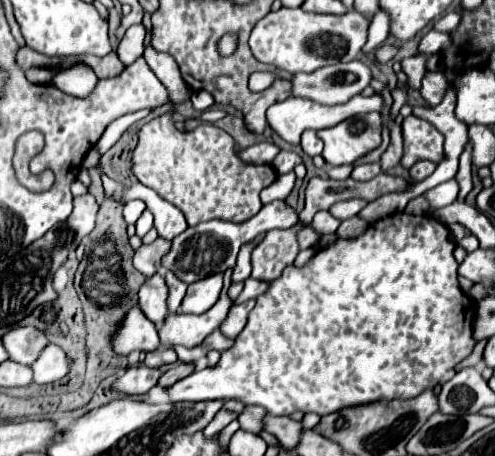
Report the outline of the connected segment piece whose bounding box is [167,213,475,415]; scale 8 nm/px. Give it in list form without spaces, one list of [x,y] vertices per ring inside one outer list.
[[[395,213],[389,217],[379,219],[377,223],[369,225],[369,229],[355,237],[355,239],[337,239],[335,245],[325,247],[315,253],[315,257],[305,267],[287,267],[283,275],[275,281],[271,281],[271,287],[267,293],[257,297],[255,309],[249,313],[249,321],[245,329],[235,339],[235,345],[227,351],[223,351],[219,363],[215,367],[207,367],[201,371],[191,373],[189,377],[177,381],[173,387],[167,389],[169,401],[213,401],[213,399],[237,399],[245,405],[259,405],[267,409],[271,415],[291,415],[293,411],[303,413],[317,413],[327,415],[335,413],[343,407],[359,405],[359,403],[371,403],[379,399],[411,399],[423,393],[429,387],[435,387],[449,369],[453,369],[459,361],[463,361],[475,347],[473,341],[473,301],[461,291],[457,281],[457,261],[453,257],[455,241],[451,237],[451,231],[447,225],[437,221],[431,215],[407,215],[407,213]]]

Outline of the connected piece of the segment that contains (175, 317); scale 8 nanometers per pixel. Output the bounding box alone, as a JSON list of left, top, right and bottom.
[159,269,233,347]

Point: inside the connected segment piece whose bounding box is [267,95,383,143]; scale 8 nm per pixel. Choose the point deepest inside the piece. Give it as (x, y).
(291, 117)

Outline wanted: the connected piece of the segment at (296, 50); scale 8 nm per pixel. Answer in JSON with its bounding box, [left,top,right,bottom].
[249,7,369,73]

